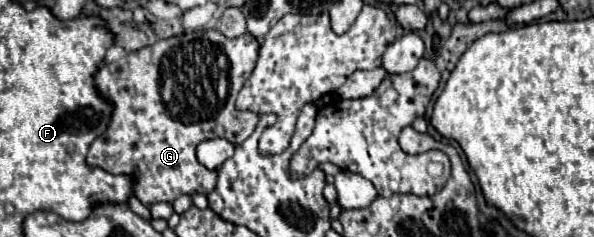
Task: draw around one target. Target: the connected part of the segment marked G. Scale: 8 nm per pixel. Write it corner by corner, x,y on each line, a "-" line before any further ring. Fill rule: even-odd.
191,30
179,36
159,40
125,58
101,66
95,76
99,92
113,102
115,110
107,132
99,136
87,154
87,164
103,168
111,174
133,174
135,176
135,196
143,206
153,206
157,202
173,202
181,194
211,194
217,182
217,170
209,170
199,164
195,148
203,140
225,138
231,144
241,144
249,138
257,126
259,116
255,112
239,112
235,108
235,98
243,88
245,80
255,68
259,56
259,40
251,34
239,38
227,38
219,30

